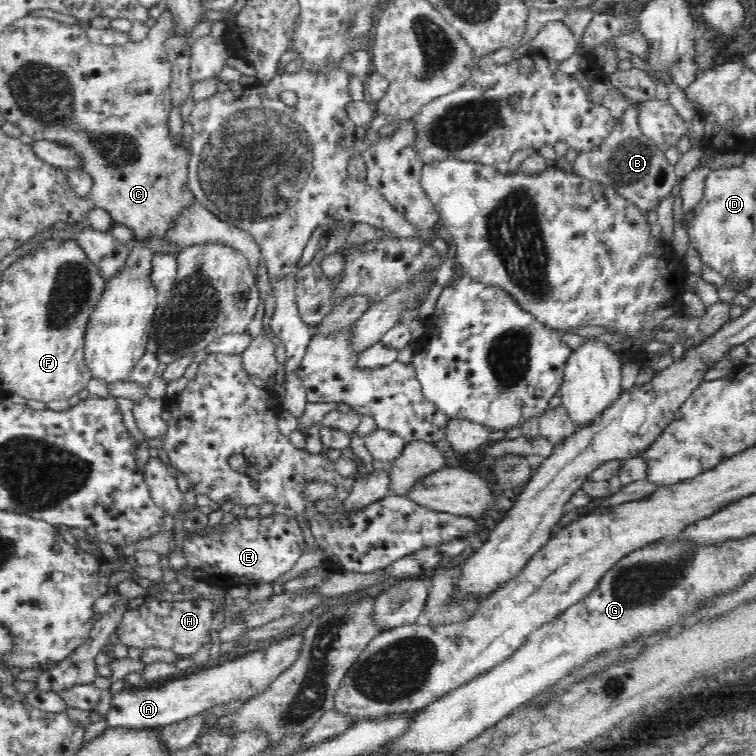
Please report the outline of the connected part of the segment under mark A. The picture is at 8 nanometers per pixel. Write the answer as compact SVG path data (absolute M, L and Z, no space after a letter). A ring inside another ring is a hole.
M294 633L286 639L271 641L264 649L250 651L243 657L223 664L202 668L188 677L168 680L158 688L122 689L112 696L110 710L104 716L105 728L157 731L169 724L203 714L212 706L234 699L246 700L261 693L279 674L290 668L300 654L303 633Z

